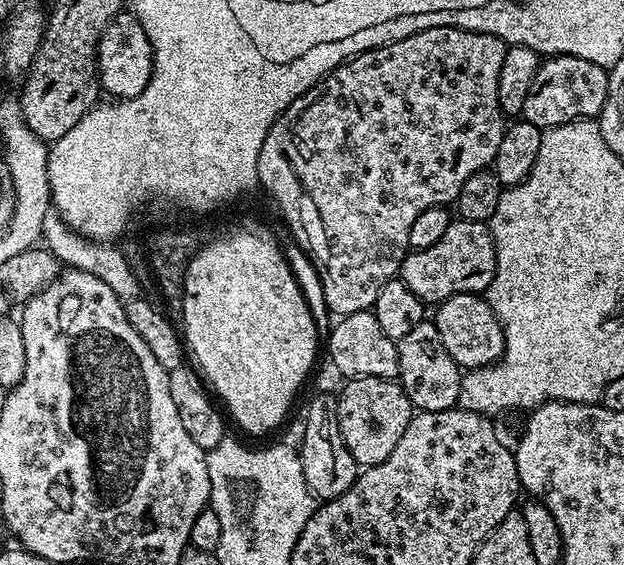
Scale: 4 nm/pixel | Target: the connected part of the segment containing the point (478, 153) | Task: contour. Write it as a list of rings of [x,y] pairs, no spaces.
[[[459,25],[426,28],[424,31],[406,36],[405,39],[386,43],[385,46],[375,47],[341,62],[336,69],[329,70],[316,85],[311,86],[284,109],[288,113],[288,122],[291,122],[285,154],[298,176],[300,186],[314,191],[313,198],[316,198],[326,224],[323,234],[308,232],[311,247],[307,253],[318,264],[316,268],[320,273],[318,286],[328,286],[328,299],[323,301],[323,305],[327,309],[332,309],[336,316],[372,310],[378,300],[378,292],[382,292],[382,288],[390,279],[399,275],[404,256],[410,250],[408,245],[410,224],[414,224],[414,219],[431,206],[455,203],[467,178],[493,165],[495,153],[498,152],[506,127],[506,115],[498,100],[498,72],[502,72],[502,60],[507,51],[508,46],[502,39],[496,35],[484,34],[482,31],[461,29]]]

